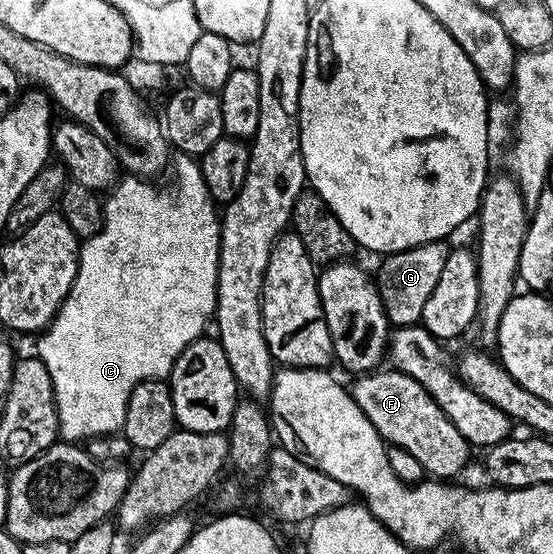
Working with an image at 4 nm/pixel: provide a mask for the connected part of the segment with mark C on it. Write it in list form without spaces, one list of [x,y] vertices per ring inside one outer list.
[[[175,156],[172,161],[172,173],[173,169],[178,178],[171,189],[157,189],[153,180],[126,175],[105,194],[101,229],[81,242],[78,274],[72,283],[70,294],[66,296],[66,301],[58,309],[58,314],[54,316],[48,328],[37,338],[39,341],[36,356],[48,367],[48,375],[52,375],[52,387],[58,408],[58,431],[67,442],[82,443],[92,437],[103,437],[105,433],[119,432],[124,423],[124,411],[128,407],[128,395],[132,395],[132,387],[136,387],[141,381],[169,378],[172,367],[184,351],[184,347],[188,347],[202,336],[204,321],[214,316],[214,304],[218,298],[218,244],[222,238],[220,213],[219,210],[214,210],[216,202],[204,183],[201,164],[195,158]]]

